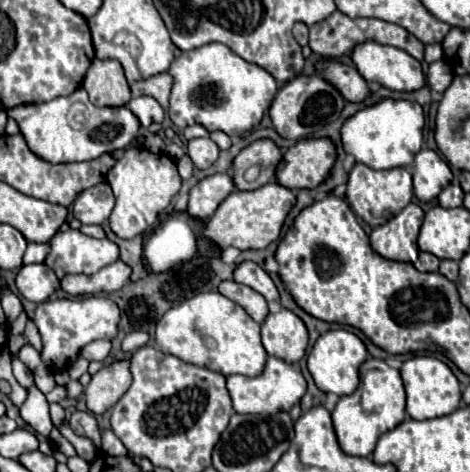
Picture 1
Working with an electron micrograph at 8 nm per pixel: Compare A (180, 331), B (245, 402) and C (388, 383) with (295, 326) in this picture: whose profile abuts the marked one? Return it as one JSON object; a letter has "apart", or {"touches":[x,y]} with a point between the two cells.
{"A":{"touches":[262,342]},"B":{"touches":[282,359]},"C":"apart"}

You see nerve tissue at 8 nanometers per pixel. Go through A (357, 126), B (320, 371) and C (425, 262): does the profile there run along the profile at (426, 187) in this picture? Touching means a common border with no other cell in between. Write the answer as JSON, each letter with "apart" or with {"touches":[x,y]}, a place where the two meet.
{"A":{"touches":[415,155]},"B":"apart","C":"apart"}

